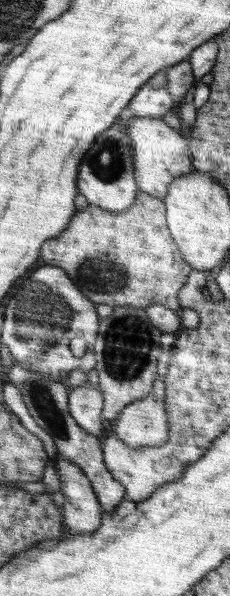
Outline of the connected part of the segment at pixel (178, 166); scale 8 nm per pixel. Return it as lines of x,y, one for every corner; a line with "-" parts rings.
136,117
124,123
123,130
131,142
134,178
140,191
162,199
169,184
179,176
194,171
187,138
164,123
163,119

